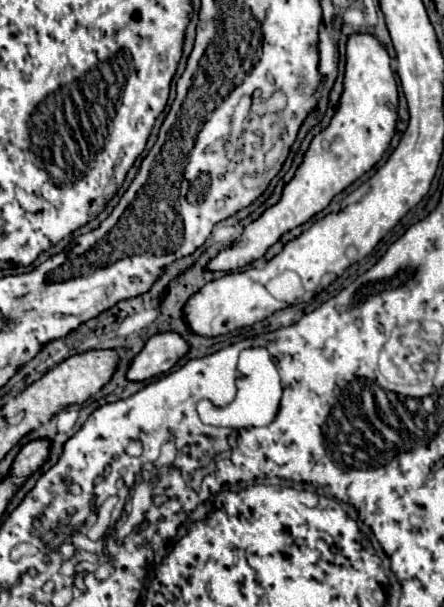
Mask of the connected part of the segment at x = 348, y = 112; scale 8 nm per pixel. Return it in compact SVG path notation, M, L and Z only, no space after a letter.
M370 34L350 36L346 46L344 92L340 98L340 106L334 118L330 120L328 128L322 130L312 140L302 166L294 174L292 182L286 184L280 202L268 208L256 222L248 224L242 232L242 238L234 242L228 250L212 258L206 268L230 272L246 264L252 264L254 260L262 258L266 250L272 244L276 244L284 232L302 226L312 216L322 212L336 194L340 194L362 174L374 168L374 164L384 156L396 132L396 120L398 120L398 90L394 72L390 68L388 52Z

